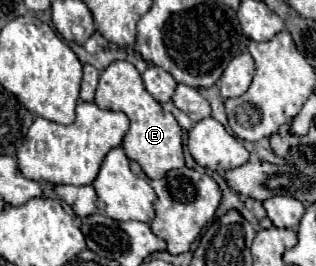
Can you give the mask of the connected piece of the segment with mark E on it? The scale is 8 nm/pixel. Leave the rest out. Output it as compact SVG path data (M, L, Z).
M112 62L102 74L96 90L94 102L104 110L120 110L130 120L130 130L124 136L122 148L126 150L126 156L136 160L144 174L152 178L164 176L168 170L182 168L184 166L184 154L182 154L182 128L176 122L176 118L162 110L162 106L148 94L144 88L142 76L130 62Z

